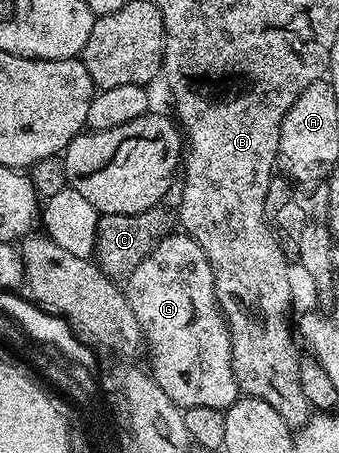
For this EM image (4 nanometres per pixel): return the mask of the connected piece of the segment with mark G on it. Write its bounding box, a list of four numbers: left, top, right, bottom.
[125,231,241,409]

